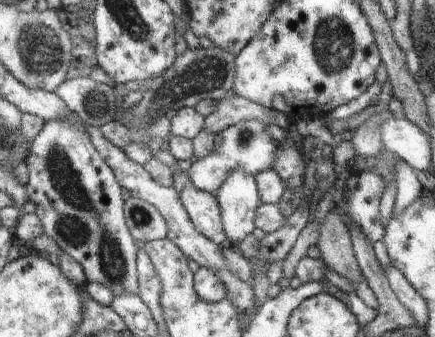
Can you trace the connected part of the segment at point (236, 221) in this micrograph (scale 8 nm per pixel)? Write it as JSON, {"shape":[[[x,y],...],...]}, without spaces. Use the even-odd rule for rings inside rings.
{"shape":[[[243,170],[230,171],[218,189],[216,198],[221,210],[227,245],[237,248],[256,228],[255,208],[261,202],[254,176]]]}

